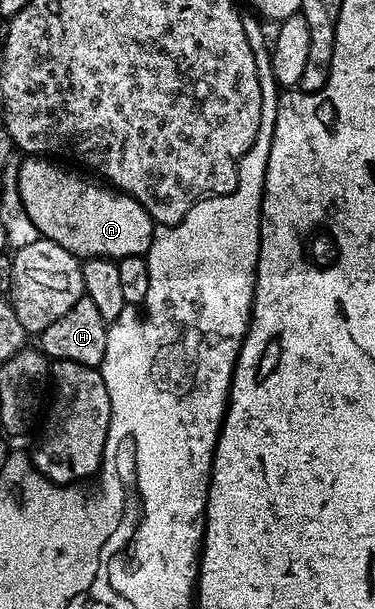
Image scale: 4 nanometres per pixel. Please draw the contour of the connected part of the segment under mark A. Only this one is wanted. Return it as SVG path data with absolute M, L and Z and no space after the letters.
M27 158L17 171L21 202L25 206L25 214L33 218L33 226L37 226L40 237L57 242L57 246L65 246L74 256L106 256L122 258L125 256L143 256L151 249L151 237L155 235L156 225L150 214L126 192L115 191L102 183L90 184L47 158Z

